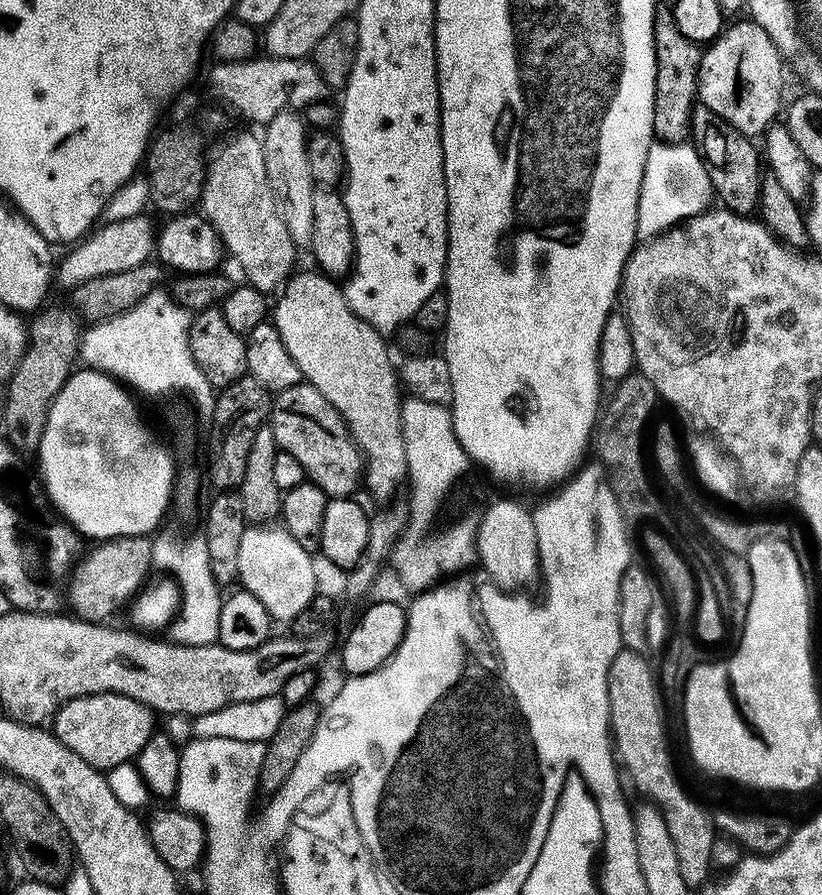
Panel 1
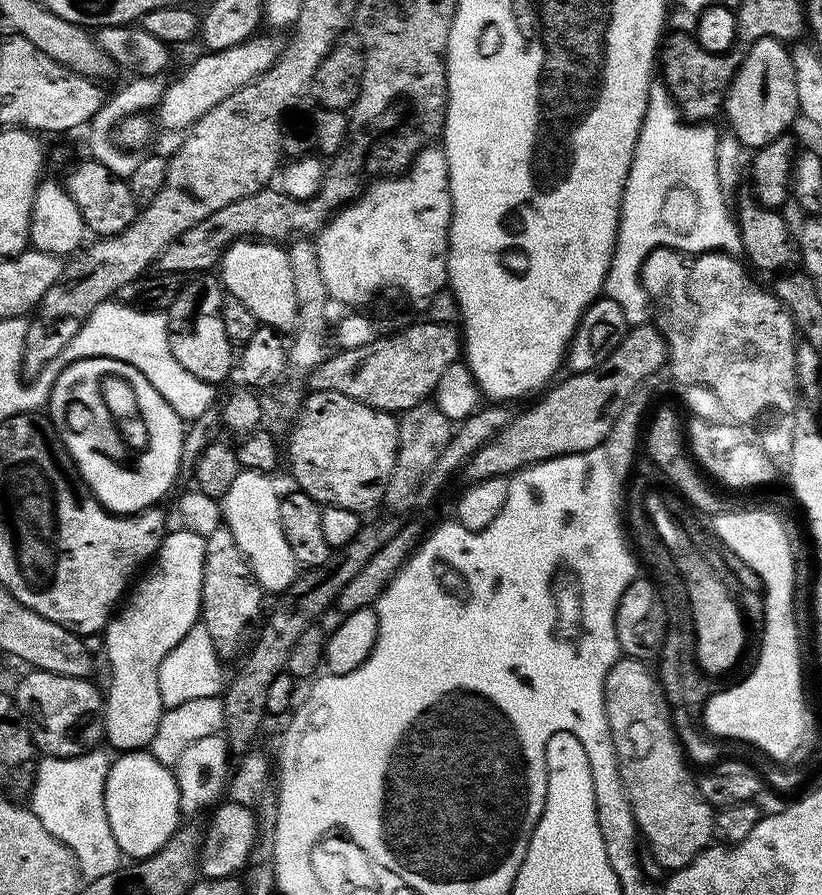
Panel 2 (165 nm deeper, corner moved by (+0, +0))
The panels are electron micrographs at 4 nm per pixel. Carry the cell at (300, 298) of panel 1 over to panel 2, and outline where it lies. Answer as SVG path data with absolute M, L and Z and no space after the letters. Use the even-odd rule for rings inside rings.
M255 238L236 240L220 257L218 276L225 293L243 302L252 311L254 318L260 320L261 325L288 330L295 324L294 277L287 251L279 243Z

